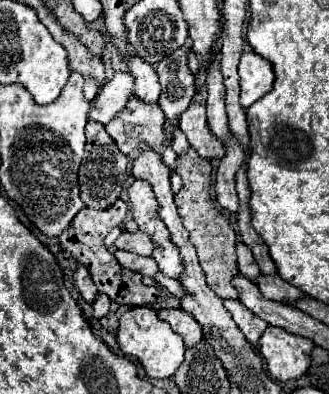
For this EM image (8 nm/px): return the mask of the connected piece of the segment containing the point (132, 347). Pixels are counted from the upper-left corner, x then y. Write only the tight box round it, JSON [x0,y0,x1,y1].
[117,306,185,378]

